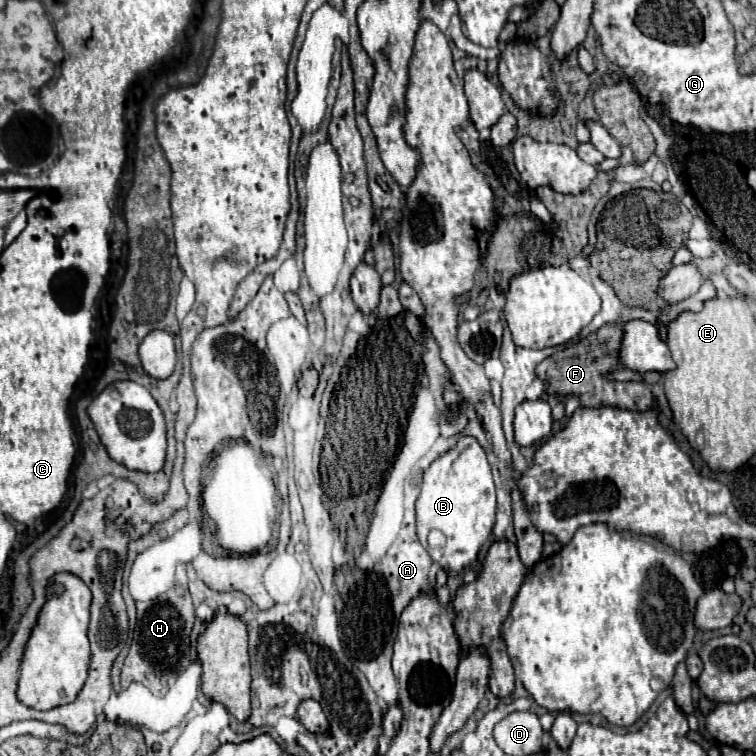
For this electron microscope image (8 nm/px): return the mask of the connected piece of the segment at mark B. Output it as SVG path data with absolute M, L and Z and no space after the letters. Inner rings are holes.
M460 436L454 448L436 458L422 478L420 496L416 500L416 526L418 540L428 550L432 560L442 568L460 572L476 560L480 548L488 542L494 526L496 514L496 486L492 480L490 464L484 448L472 436ZM438 530L444 540L440 544L430 544L430 532Z

